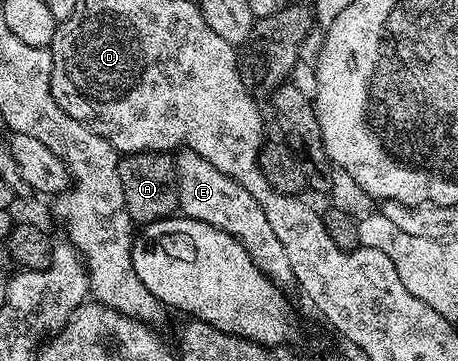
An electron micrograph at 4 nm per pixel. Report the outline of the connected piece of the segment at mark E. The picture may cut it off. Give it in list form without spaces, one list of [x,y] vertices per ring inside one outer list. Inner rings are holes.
[[[189,149],[177,152],[174,168],[178,174],[178,211],[185,218],[204,221],[216,229],[224,229],[224,233],[236,237],[240,241],[240,245],[244,245],[244,249],[248,249],[252,261],[256,261],[260,270],[265,275],[269,275],[275,283],[279,285],[294,283],[292,265],[288,265],[288,253],[284,253],[284,245],[280,245],[276,233],[272,233],[272,225],[268,225],[268,217],[264,217],[262,206],[252,197],[252,193],[248,193],[248,189],[244,189],[244,185],[237,183],[230,175],[220,173],[220,169],[216,169],[216,165],[204,161],[204,157],[200,157],[195,151]]]

